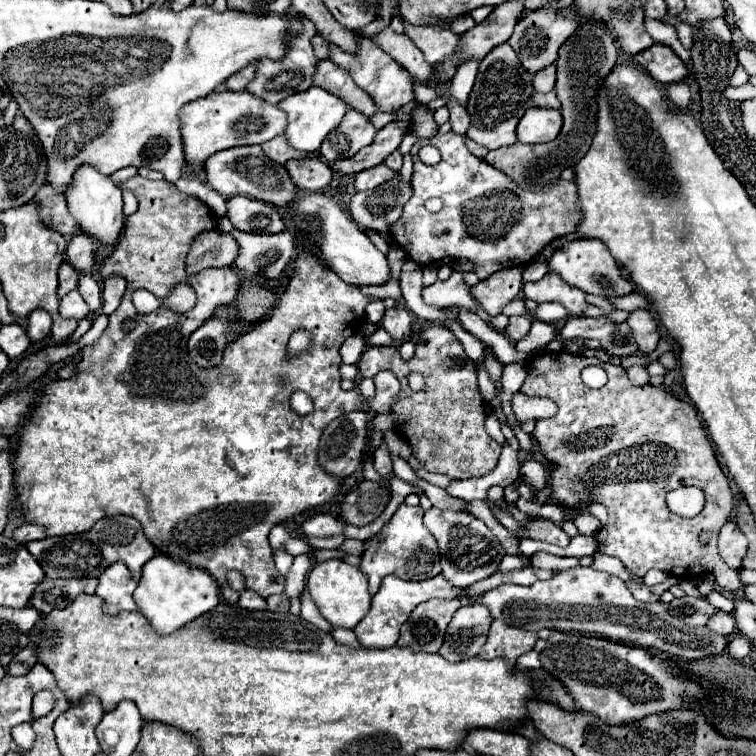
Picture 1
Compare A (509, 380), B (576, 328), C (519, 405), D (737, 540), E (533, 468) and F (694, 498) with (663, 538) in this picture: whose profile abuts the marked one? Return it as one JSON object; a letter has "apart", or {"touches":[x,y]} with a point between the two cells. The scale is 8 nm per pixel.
{"A":{"touches":[525,377]},"B":{"touches":[553,350]},"C":{"touches":[546,397]},"D":{"touches":[718,550]},"E":{"touches":[548,475]},"F":{"touches":[679,487]}}

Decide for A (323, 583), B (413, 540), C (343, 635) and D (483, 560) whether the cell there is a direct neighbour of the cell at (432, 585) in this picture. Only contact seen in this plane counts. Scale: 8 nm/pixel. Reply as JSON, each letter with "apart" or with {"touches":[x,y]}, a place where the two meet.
{"A":{"touches":[366,612]},"B":{"touches":[403,579]},"C":{"touches":[356,638]},"D":{"touches":[450,582]}}

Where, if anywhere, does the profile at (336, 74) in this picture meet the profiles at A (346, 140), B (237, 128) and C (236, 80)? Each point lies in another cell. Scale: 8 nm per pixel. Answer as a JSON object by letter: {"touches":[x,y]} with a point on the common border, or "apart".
{"A":{"touches":[360,111]},"B":"apart","C":"apart"}

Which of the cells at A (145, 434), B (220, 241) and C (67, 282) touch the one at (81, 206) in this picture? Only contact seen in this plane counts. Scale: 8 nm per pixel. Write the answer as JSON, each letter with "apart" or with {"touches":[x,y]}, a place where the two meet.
{"A":{"touches":[121,231]},"B":"apart","C":"apart"}

